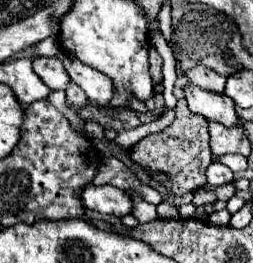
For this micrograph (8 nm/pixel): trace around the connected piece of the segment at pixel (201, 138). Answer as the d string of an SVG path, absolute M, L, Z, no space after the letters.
M177 100L175 106L175 120L161 132L149 134L141 138L131 150L129 158L145 168L167 172L173 176L169 192L175 196L183 196L193 192L197 186L205 184L205 170L213 162L213 154L209 150L209 134L207 134L207 120L199 114L193 114L187 108L185 100Z

